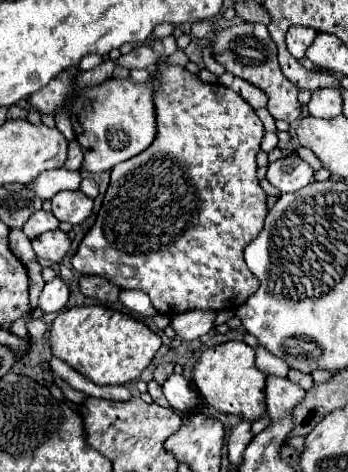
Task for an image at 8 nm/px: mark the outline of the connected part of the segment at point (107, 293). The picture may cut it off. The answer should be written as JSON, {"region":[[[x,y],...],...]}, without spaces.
{"region":[[[82,276],[80,278],[80,292],[84,296],[100,300],[100,302],[116,302],[120,288],[116,288],[108,280],[102,280],[102,276]]]}

